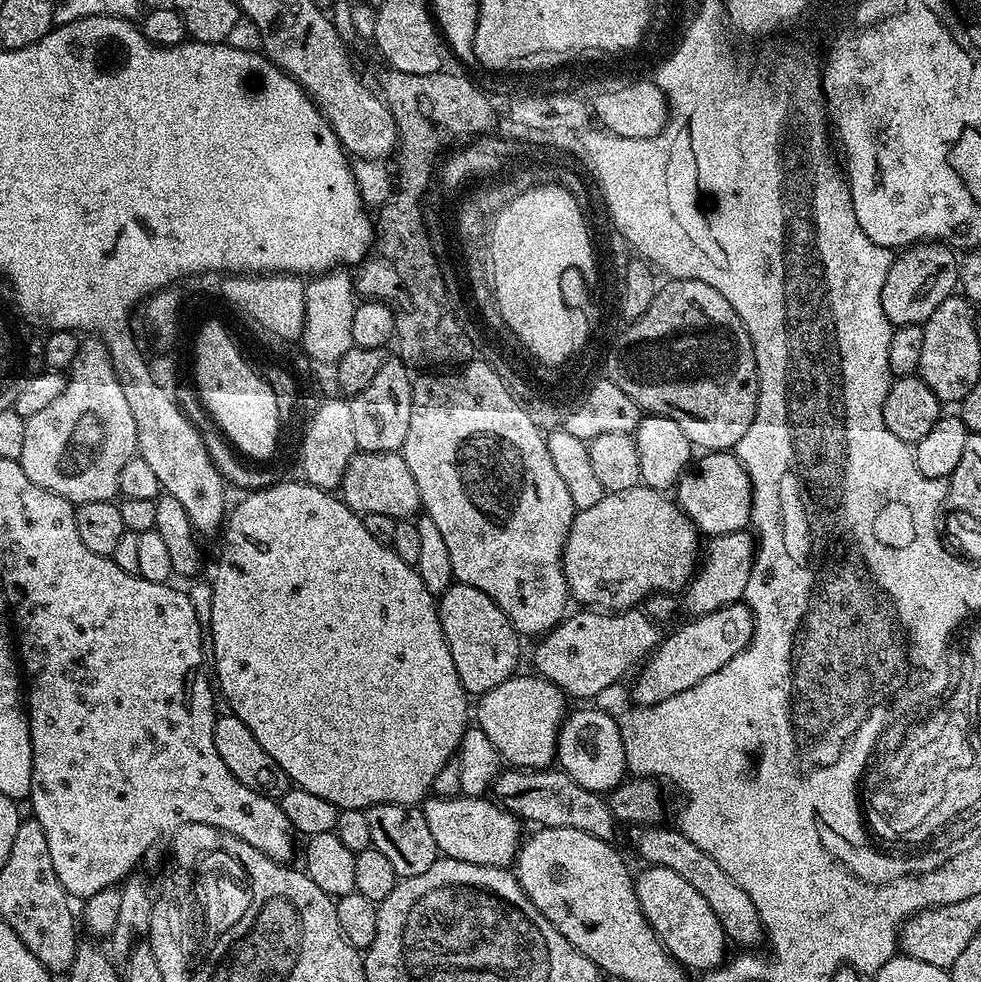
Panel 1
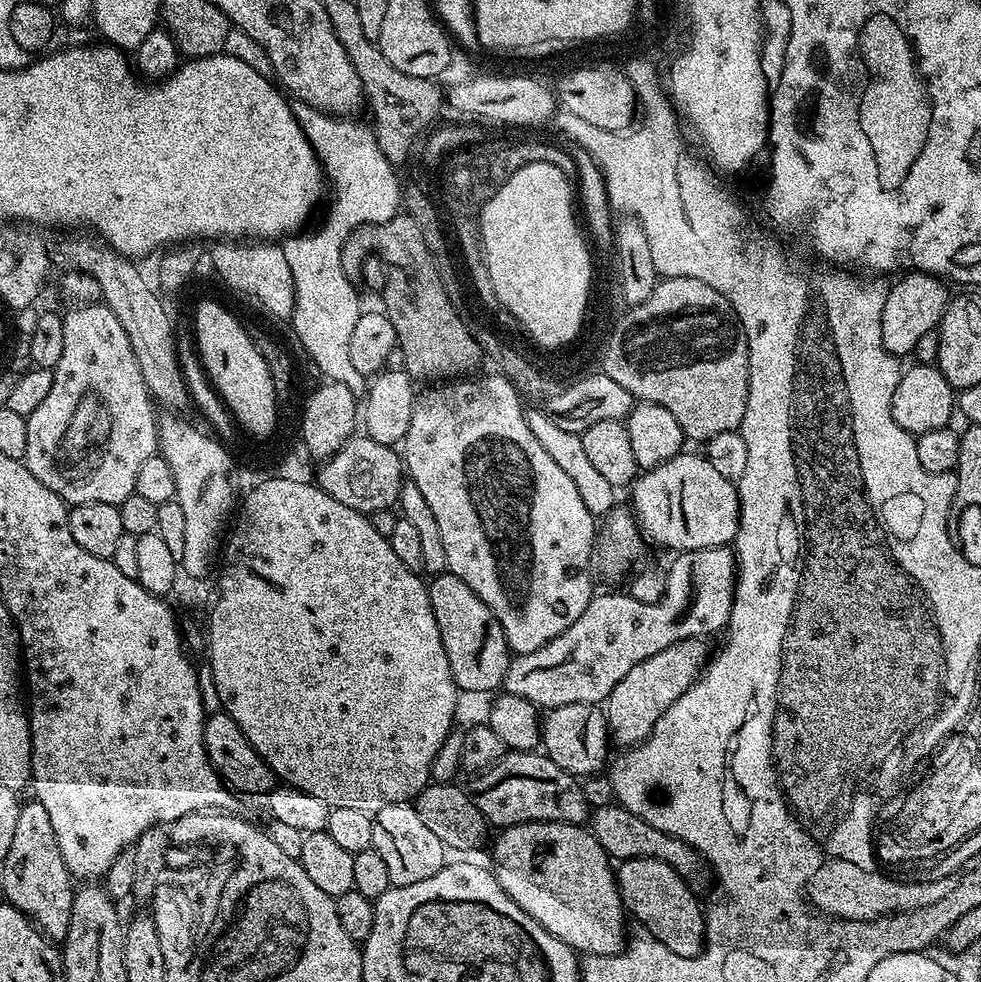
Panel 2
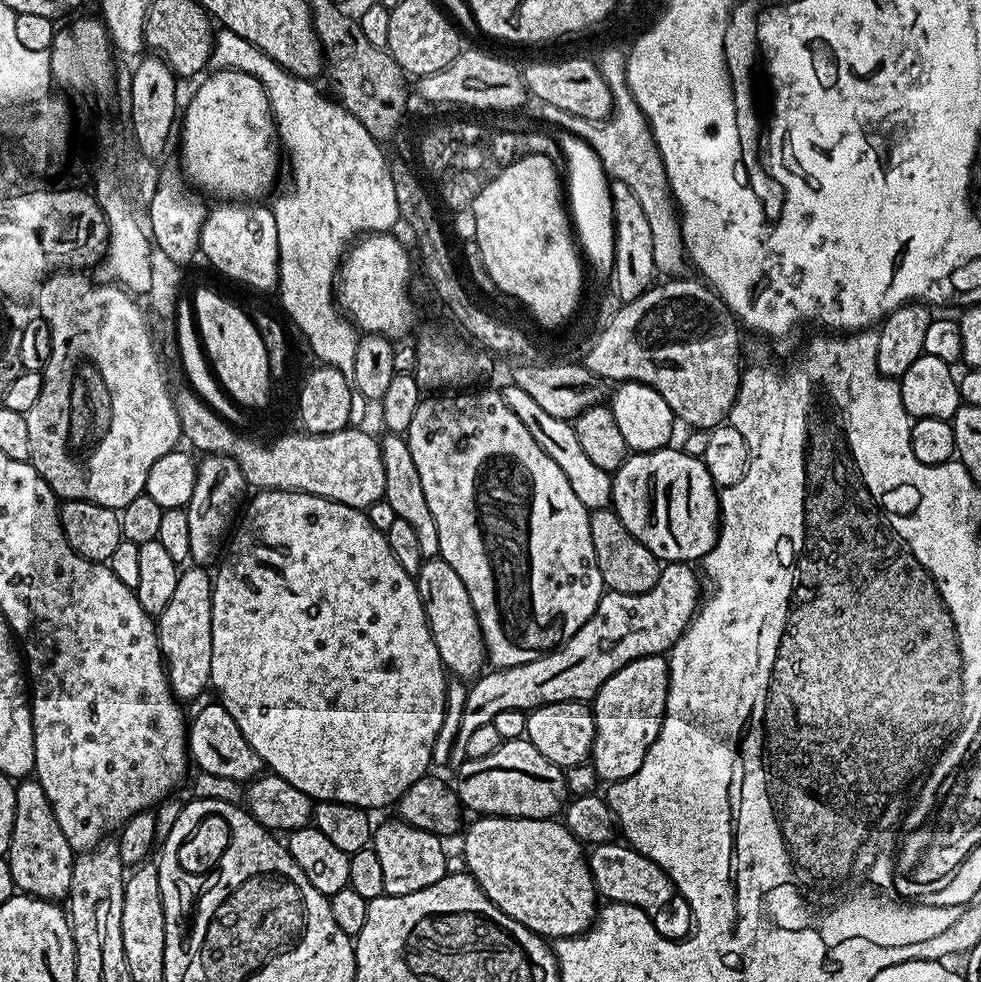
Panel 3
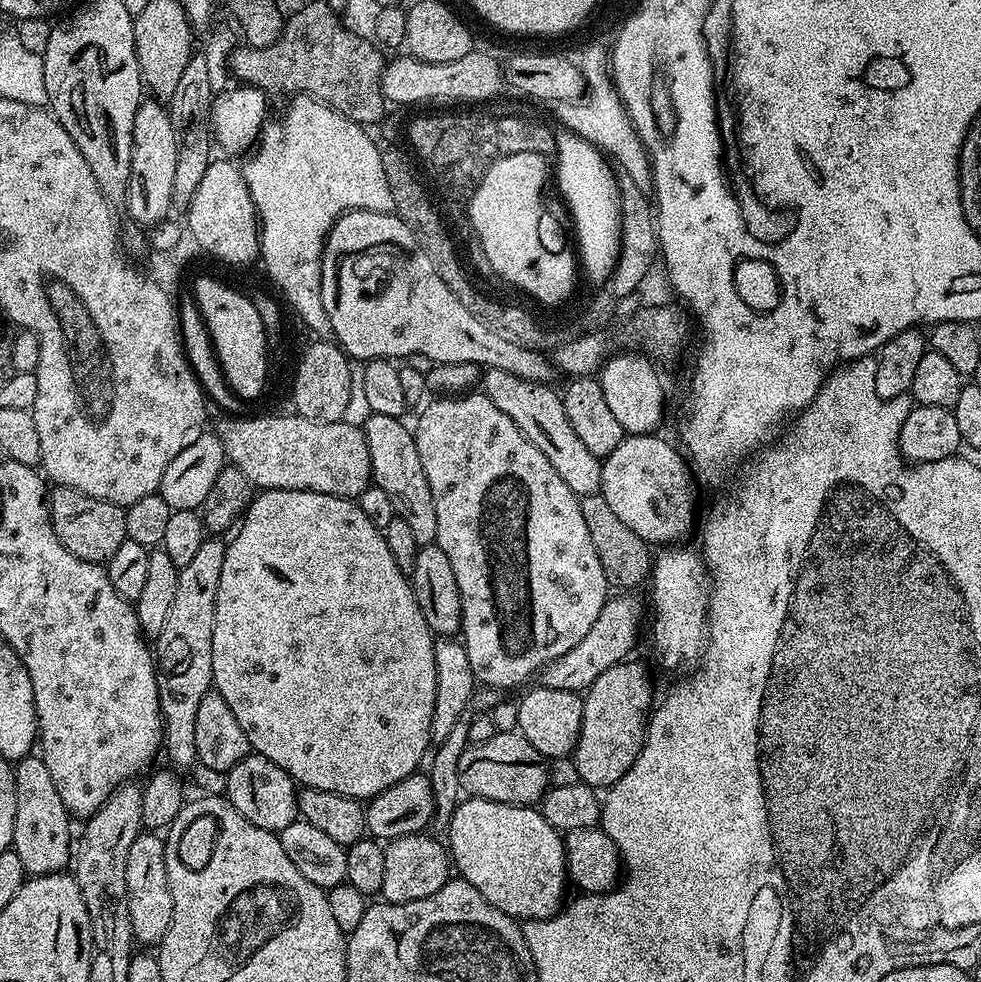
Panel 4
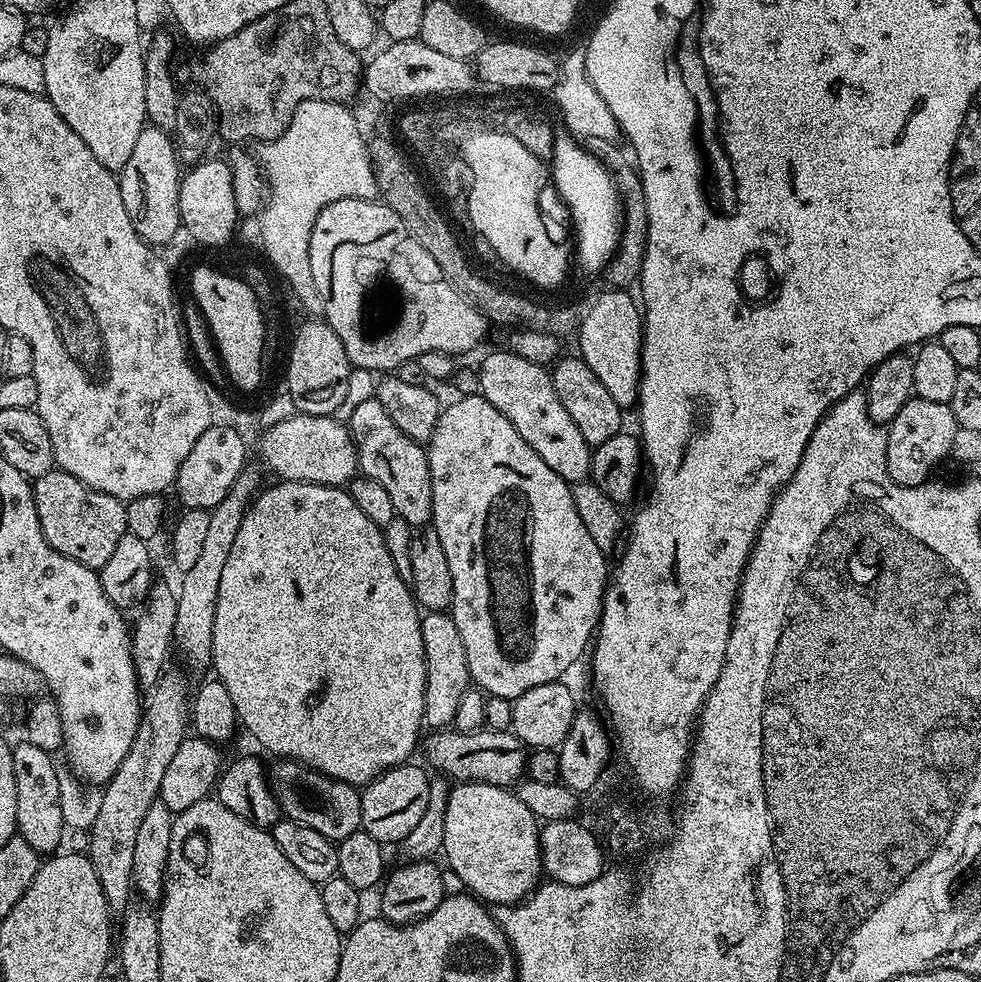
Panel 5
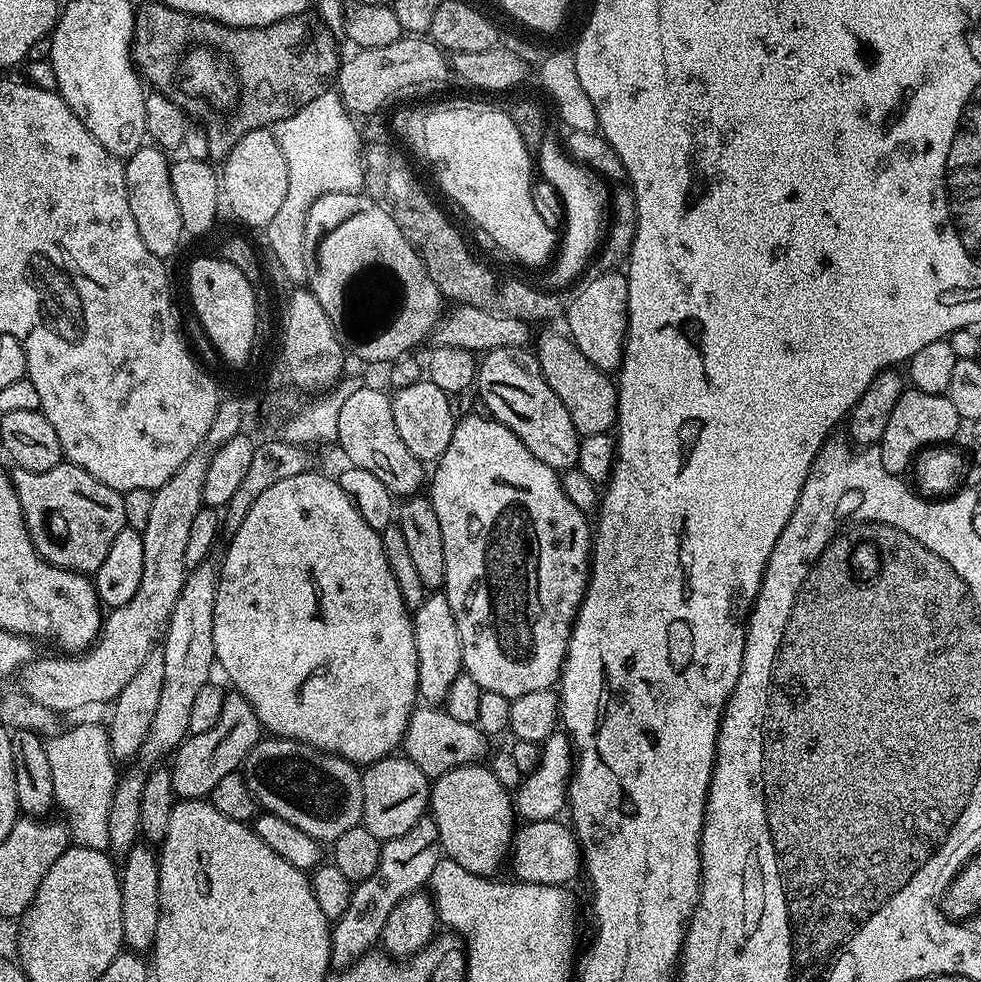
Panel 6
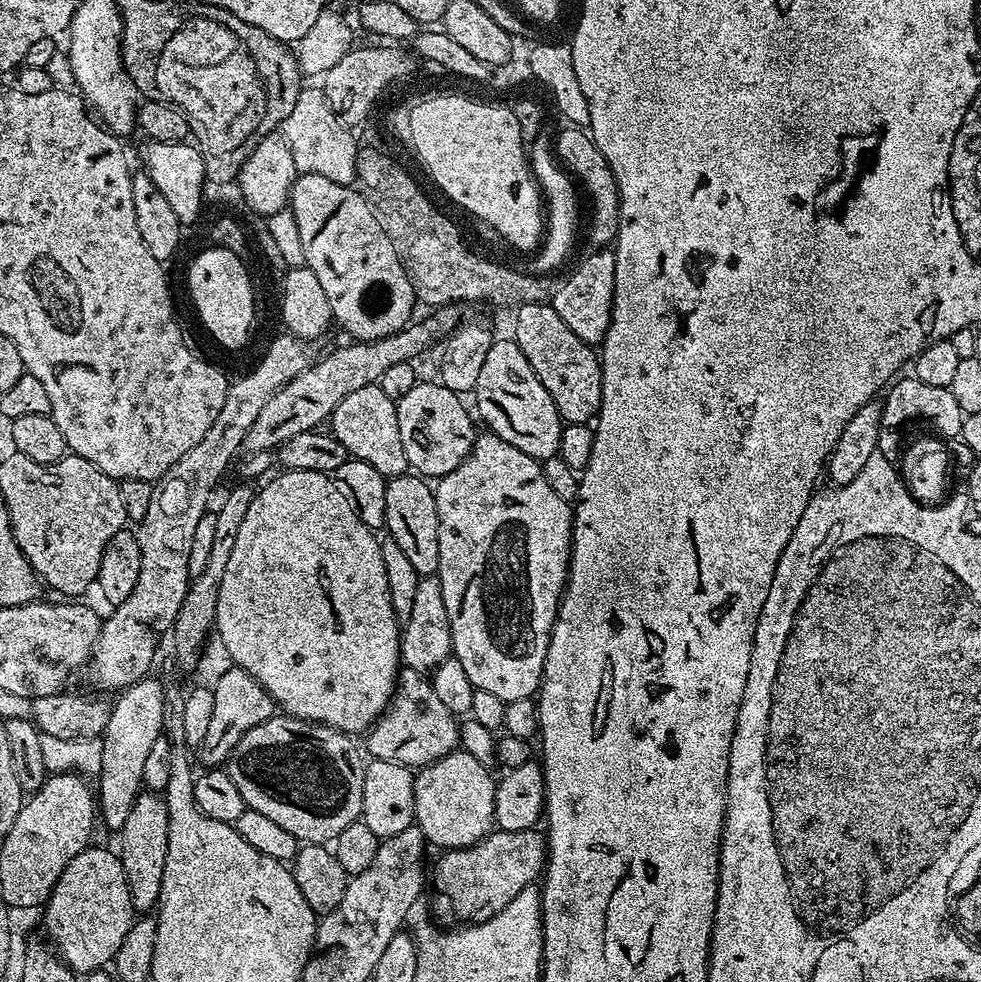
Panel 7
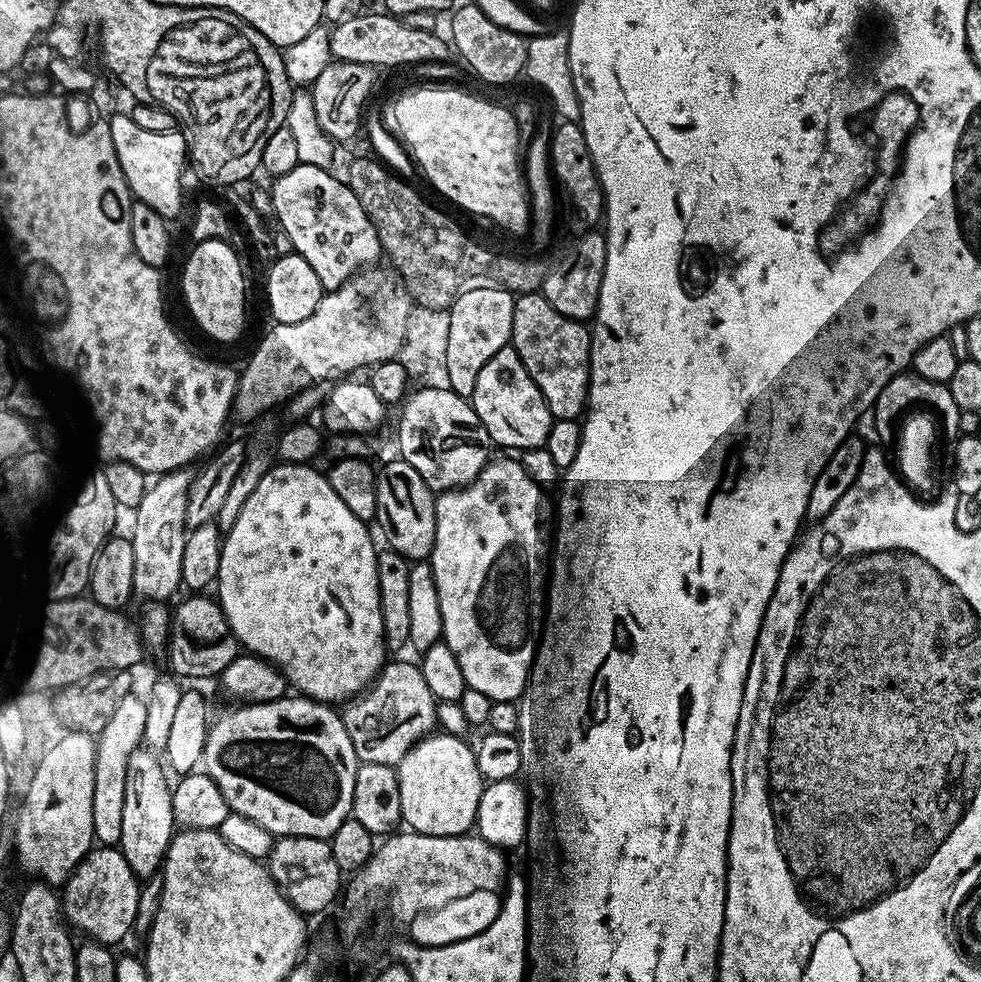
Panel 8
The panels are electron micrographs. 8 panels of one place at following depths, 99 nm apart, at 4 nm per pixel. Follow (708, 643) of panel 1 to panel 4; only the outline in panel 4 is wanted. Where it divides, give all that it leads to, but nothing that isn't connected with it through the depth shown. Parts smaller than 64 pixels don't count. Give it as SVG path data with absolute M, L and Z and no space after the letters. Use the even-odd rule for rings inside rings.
M625 662L610 666L610 670L598 674L598 678L594 678L594 682L583 693L584 705L582 706L580 737L571 757L580 775L580 782L588 784L595 790L607 790L614 782L618 782L618 778L622 778L622 774L626 774L626 770L634 766L640 753L640 747L644 745L646 725L654 708L652 680L642 665L632 663Z

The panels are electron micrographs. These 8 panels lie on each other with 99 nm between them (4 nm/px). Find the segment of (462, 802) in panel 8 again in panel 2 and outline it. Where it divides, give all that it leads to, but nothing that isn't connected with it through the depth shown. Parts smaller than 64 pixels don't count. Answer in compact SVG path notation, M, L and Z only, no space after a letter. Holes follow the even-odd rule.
M526 822L512 824L499 835L492 844L490 871L495 874L498 886L502 886L509 898L522 906L522 910L526 910L534 922L538 922L547 932L554 934L554 938L566 942L580 954L609 956L624 949L626 909L620 901L614 864L587 827L558 822Z

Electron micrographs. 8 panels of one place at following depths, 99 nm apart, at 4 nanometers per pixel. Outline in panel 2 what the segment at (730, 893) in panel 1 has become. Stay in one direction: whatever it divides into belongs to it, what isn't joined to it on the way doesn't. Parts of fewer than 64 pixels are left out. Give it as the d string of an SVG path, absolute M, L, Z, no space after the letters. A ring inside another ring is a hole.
M614 802L592 810L588 819L588 828L599 845L606 850L609 859L613 861L654 857L656 860L671 865L681 877L689 882L695 882L702 872L702 866L704 867L703 857L688 843L664 831L656 830L644 819L638 818L637 815Z

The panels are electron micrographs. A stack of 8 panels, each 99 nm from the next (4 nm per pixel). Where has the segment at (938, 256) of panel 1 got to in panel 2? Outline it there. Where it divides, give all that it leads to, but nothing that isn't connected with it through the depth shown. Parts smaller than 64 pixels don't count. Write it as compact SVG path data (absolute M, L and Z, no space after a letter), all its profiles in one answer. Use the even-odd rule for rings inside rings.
M905 271L897 280L900 281L888 288L886 302L882 306L882 346L891 356L905 358L915 353L923 336L937 331L937 325L949 304L950 293L944 289L945 281L929 272Z

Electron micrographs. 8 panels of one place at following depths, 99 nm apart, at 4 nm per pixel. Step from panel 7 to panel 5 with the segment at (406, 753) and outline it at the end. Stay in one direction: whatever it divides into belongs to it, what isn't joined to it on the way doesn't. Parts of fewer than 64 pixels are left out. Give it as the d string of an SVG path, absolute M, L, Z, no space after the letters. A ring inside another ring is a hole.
M436 730L429 736L432 736L428 740L429 762L436 767L436 770L447 774L453 781L477 780L483 784L512 788L525 775L528 752L525 744L510 730L506 732Z

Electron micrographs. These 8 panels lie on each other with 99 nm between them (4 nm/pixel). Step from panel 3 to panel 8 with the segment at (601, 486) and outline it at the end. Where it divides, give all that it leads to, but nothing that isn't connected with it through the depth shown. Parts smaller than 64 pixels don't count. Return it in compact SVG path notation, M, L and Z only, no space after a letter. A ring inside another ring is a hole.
M512 347L498 350L498 354L482 366L470 403L482 426L486 426L493 445L501 444L515 450L544 447L550 434L552 415L546 406L546 398L542 398L542 390L534 386L534 378L530 378L526 366L522 366L522 358L518 358Z

